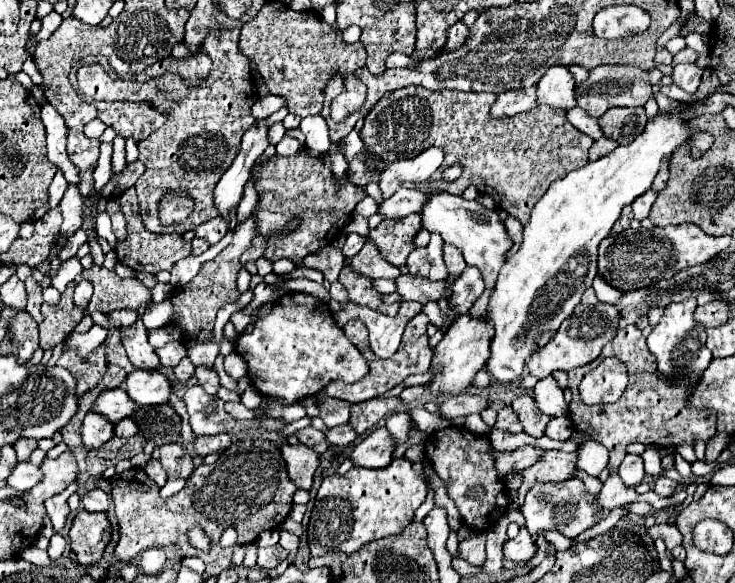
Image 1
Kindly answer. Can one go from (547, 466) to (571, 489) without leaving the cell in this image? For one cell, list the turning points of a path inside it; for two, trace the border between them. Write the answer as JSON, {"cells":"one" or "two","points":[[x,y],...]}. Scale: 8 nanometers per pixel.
{"cells":"two","points":[[520,509],[522,509],[525,503],[524,499],[527,492],[535,484],[564,482],[574,477]]}

